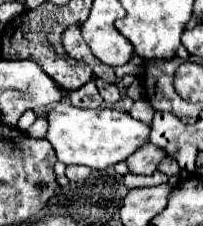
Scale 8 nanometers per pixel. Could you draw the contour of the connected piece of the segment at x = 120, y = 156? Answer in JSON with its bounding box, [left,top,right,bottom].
[47,101,151,169]

